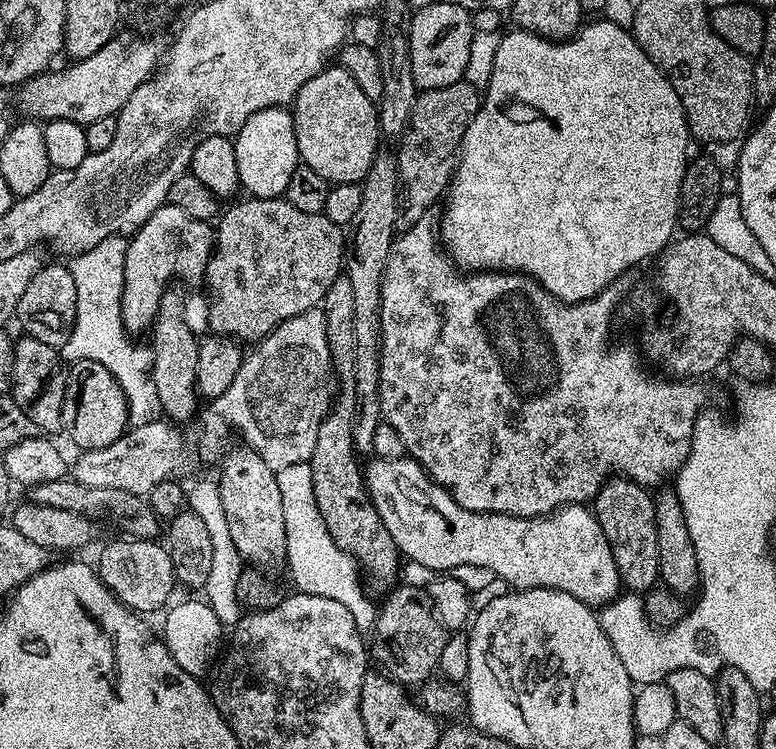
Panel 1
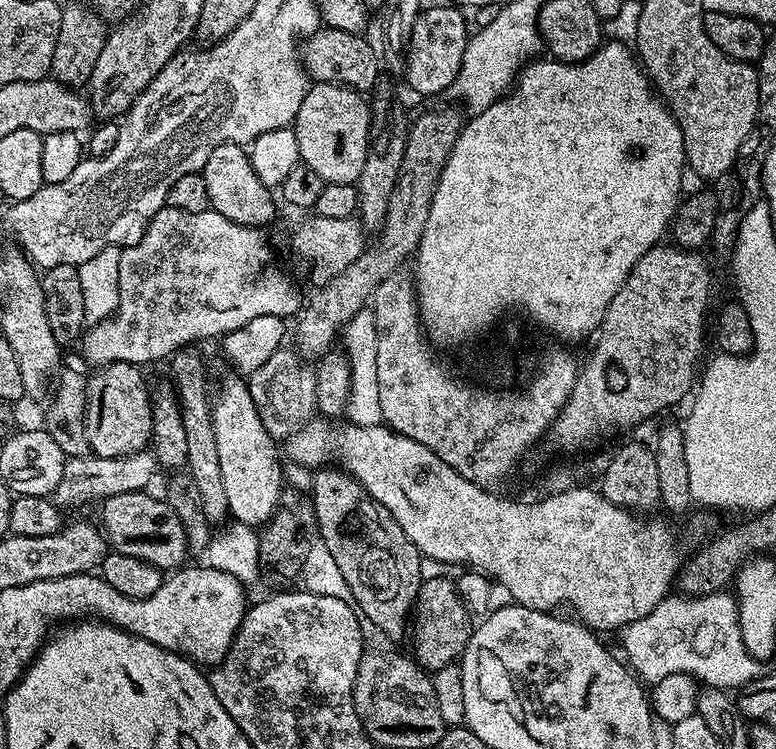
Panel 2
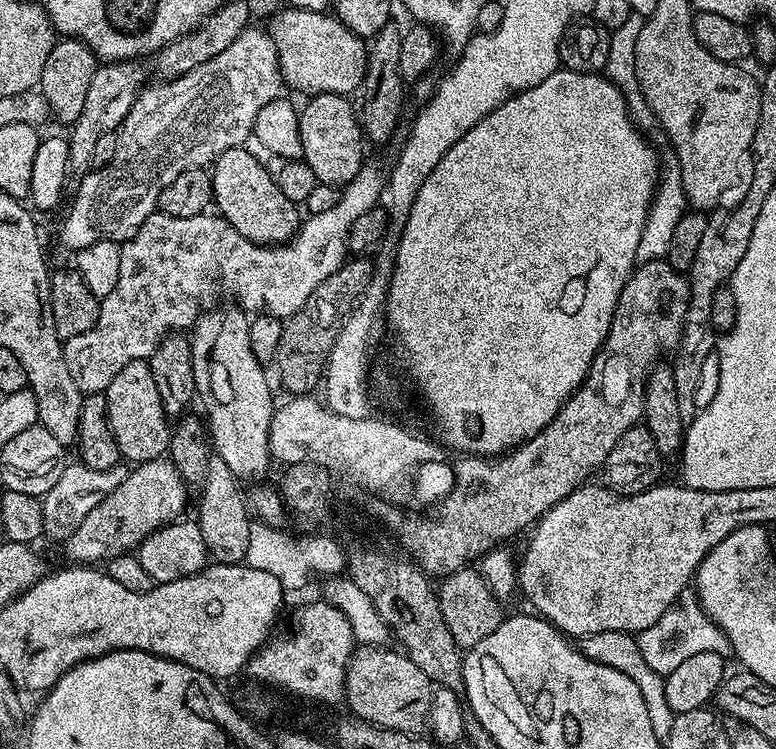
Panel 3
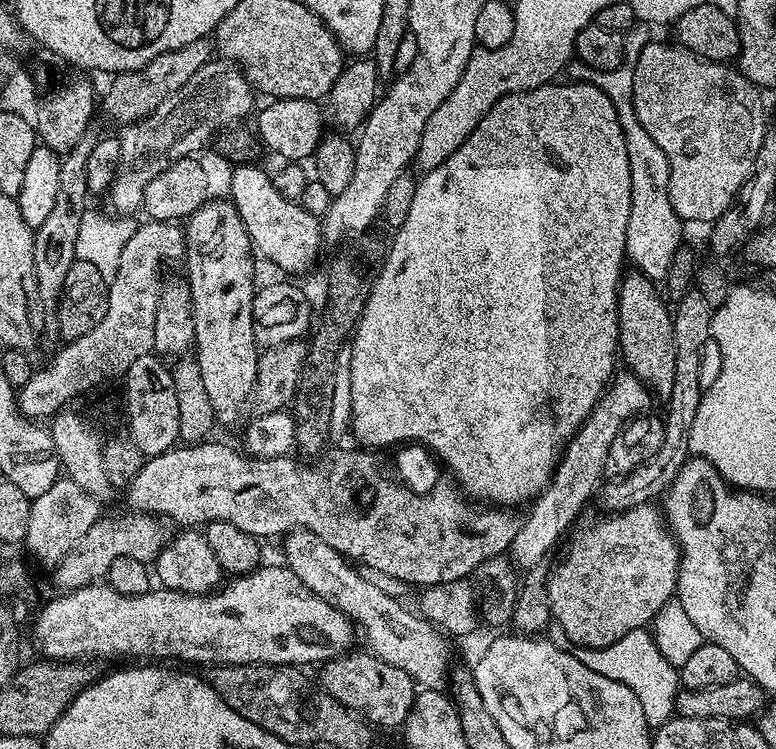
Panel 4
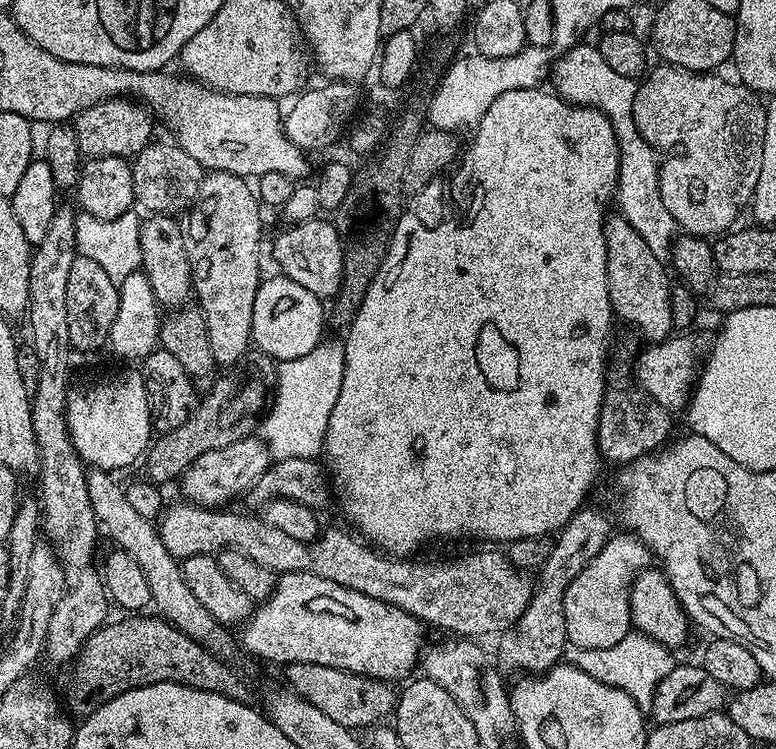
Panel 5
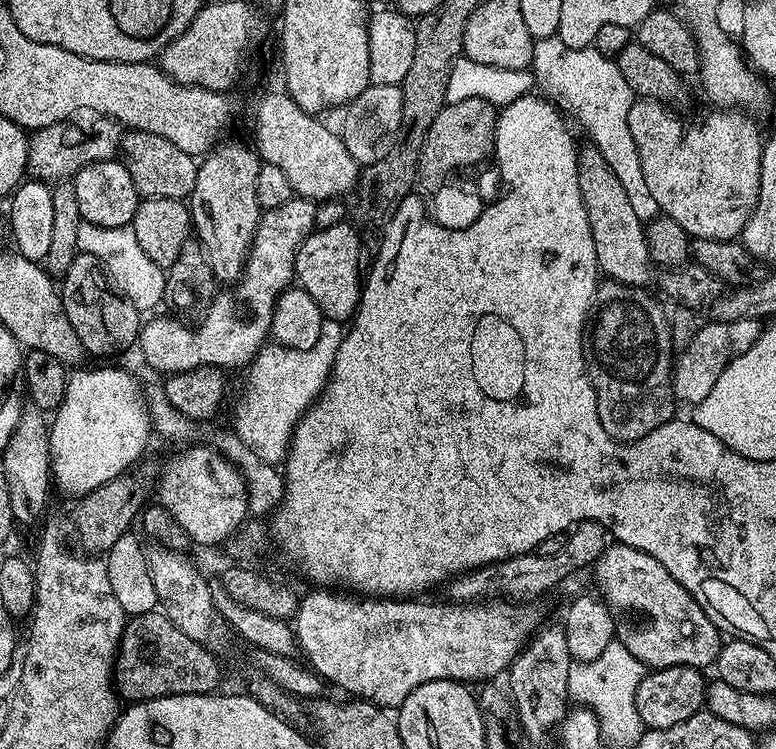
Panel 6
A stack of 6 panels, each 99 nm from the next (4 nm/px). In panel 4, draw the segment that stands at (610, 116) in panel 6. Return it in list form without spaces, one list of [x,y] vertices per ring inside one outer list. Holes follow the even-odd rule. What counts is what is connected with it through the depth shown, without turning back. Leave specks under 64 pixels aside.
[[[573,61],[568,68],[569,79],[579,83],[591,83],[602,90],[612,102],[618,112],[619,125],[622,126],[623,136],[626,138],[627,154],[630,158],[630,218],[626,221],[626,250],[625,257],[632,260],[635,267],[644,277],[653,282],[664,282],[667,271],[674,259],[675,251],[680,248],[685,239],[684,228],[679,214],[670,206],[670,162],[666,162],[666,154],[659,149],[658,144],[638,122],[633,108],[633,72],[631,67],[621,66],[614,71],[598,71],[586,66],[580,61]]]

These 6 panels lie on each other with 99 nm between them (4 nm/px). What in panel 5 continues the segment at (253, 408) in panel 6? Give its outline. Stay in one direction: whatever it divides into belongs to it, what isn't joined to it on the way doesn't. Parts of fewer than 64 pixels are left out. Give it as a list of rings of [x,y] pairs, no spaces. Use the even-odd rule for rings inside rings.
[[[325,338],[317,348],[310,350],[310,354],[277,363],[274,395],[258,428],[259,439],[264,441],[273,461],[290,458],[310,460],[321,455],[326,426],[330,422],[330,414],[334,414],[334,402],[338,402],[338,390],[342,390],[345,370],[346,350],[340,338]]]

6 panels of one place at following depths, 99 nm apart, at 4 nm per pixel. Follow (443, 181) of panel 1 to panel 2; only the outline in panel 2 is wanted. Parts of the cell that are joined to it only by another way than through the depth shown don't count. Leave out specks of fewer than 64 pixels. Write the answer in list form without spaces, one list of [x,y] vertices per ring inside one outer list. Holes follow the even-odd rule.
[[[432,108],[429,112],[422,113],[417,120],[411,121],[400,177],[390,198],[384,225],[378,230],[380,241],[377,244],[369,243],[364,253],[354,258],[354,262],[346,266],[342,274],[338,274],[330,282],[319,285],[309,300],[307,297],[295,321],[295,347],[305,357],[319,358],[333,351],[335,344],[332,343],[335,340],[337,343],[342,326],[350,322],[354,314],[365,308],[379,284],[392,272],[397,271],[407,256],[408,259],[415,257],[422,230],[426,230],[426,218],[430,218],[430,206],[434,190],[438,186],[438,178],[442,178],[446,158],[450,158],[450,150],[454,150],[454,142],[466,123],[465,117],[460,117],[461,109],[456,108]]]

